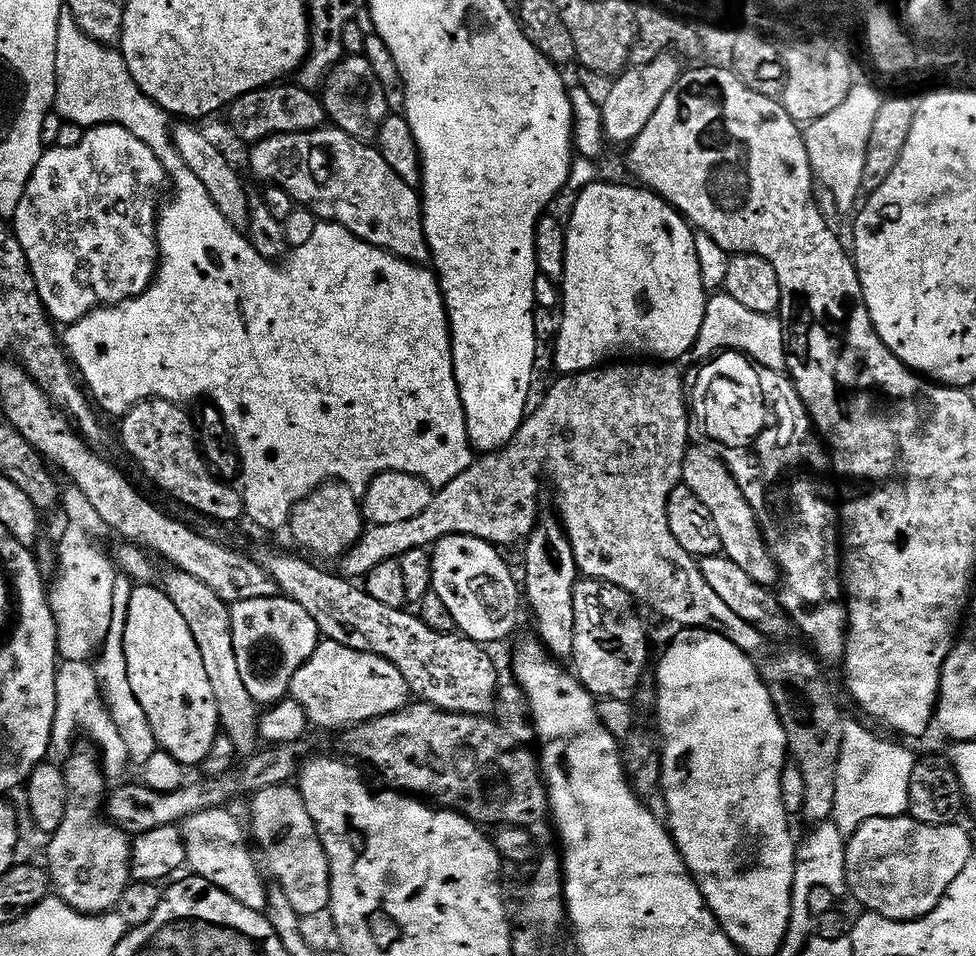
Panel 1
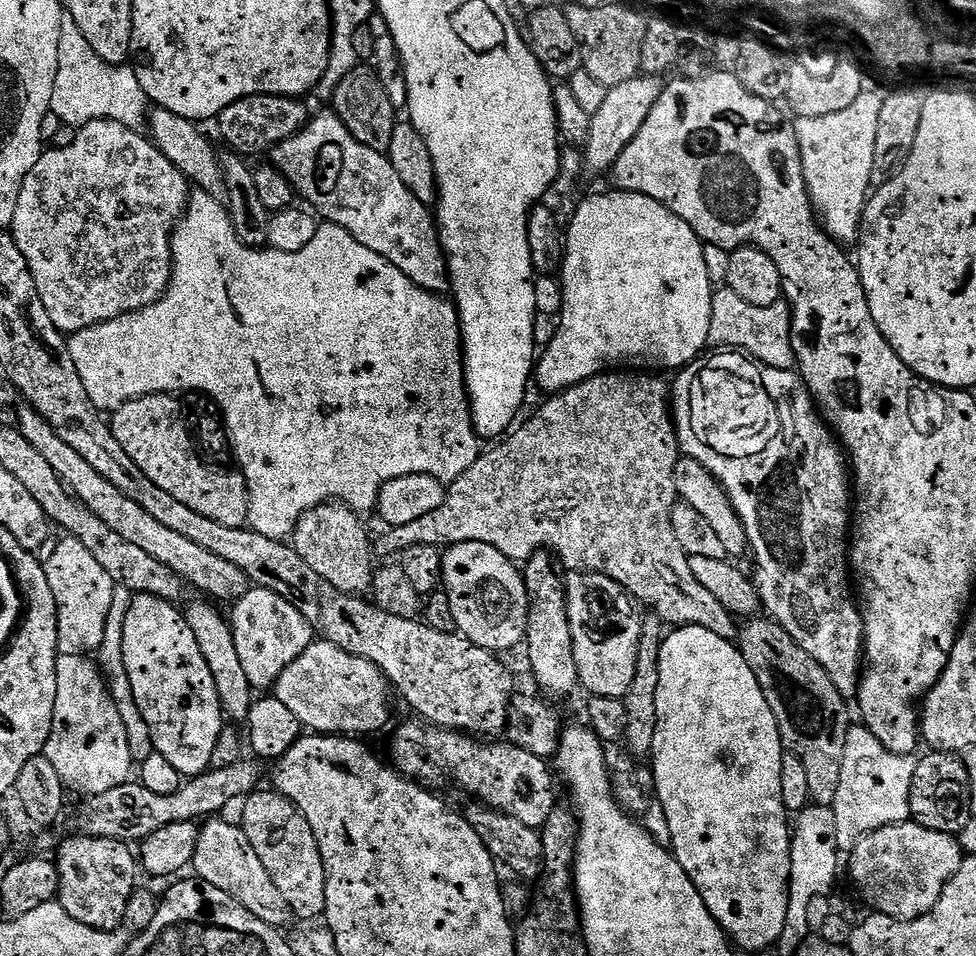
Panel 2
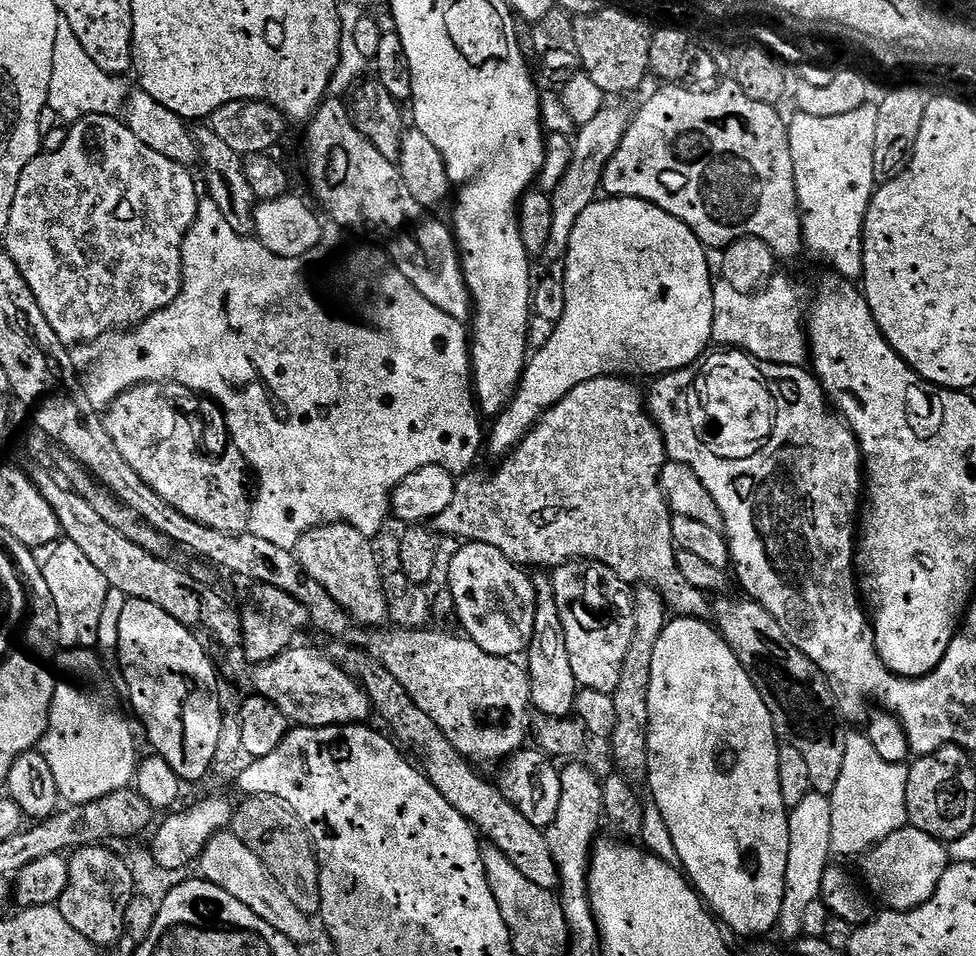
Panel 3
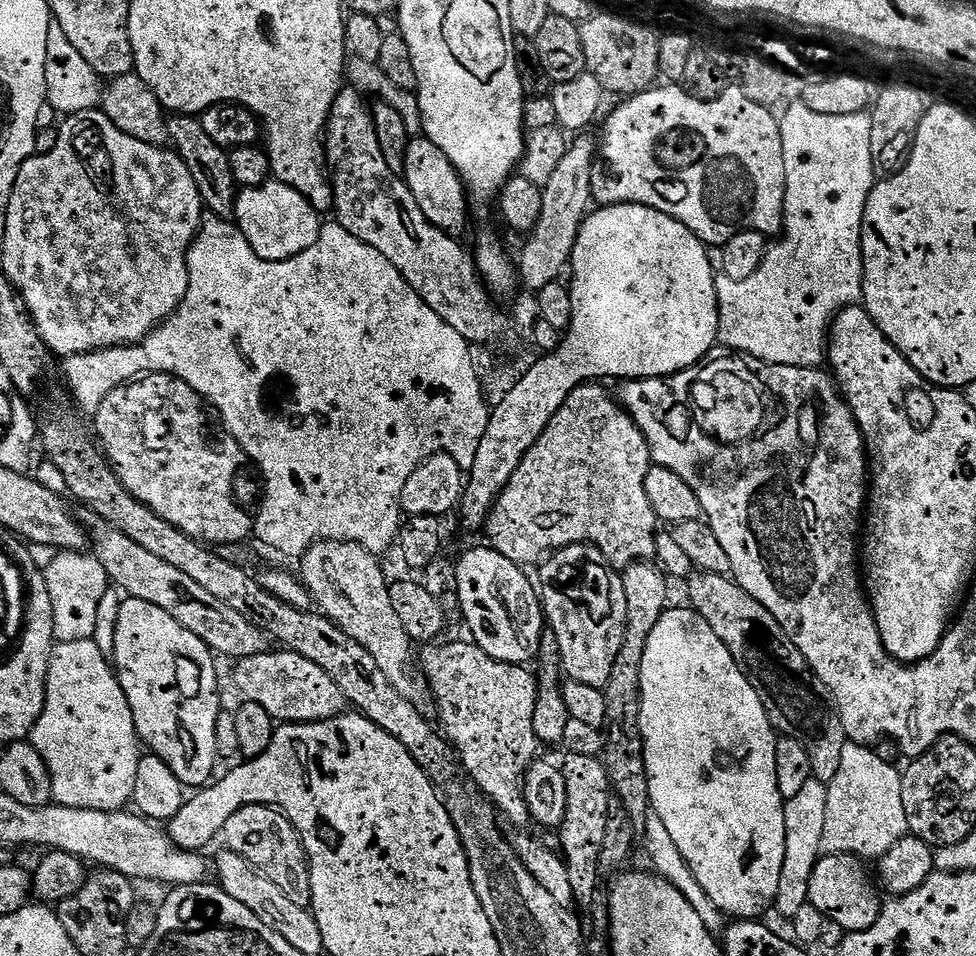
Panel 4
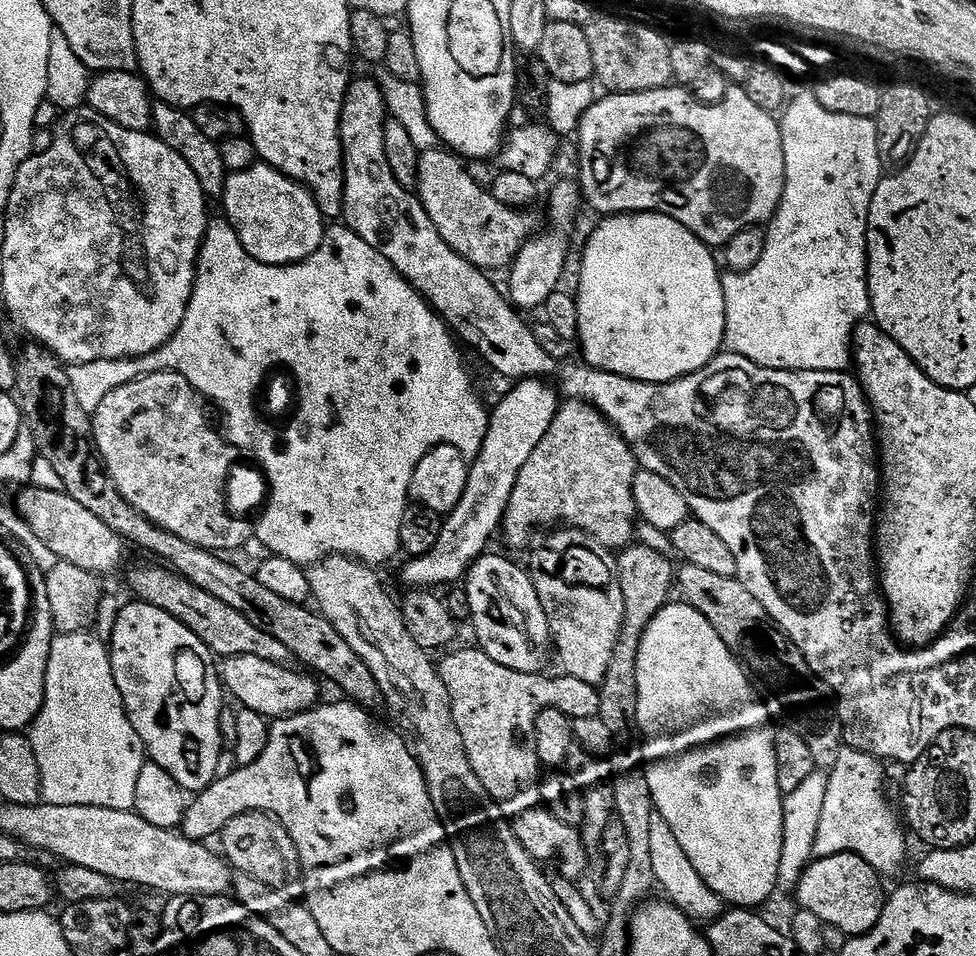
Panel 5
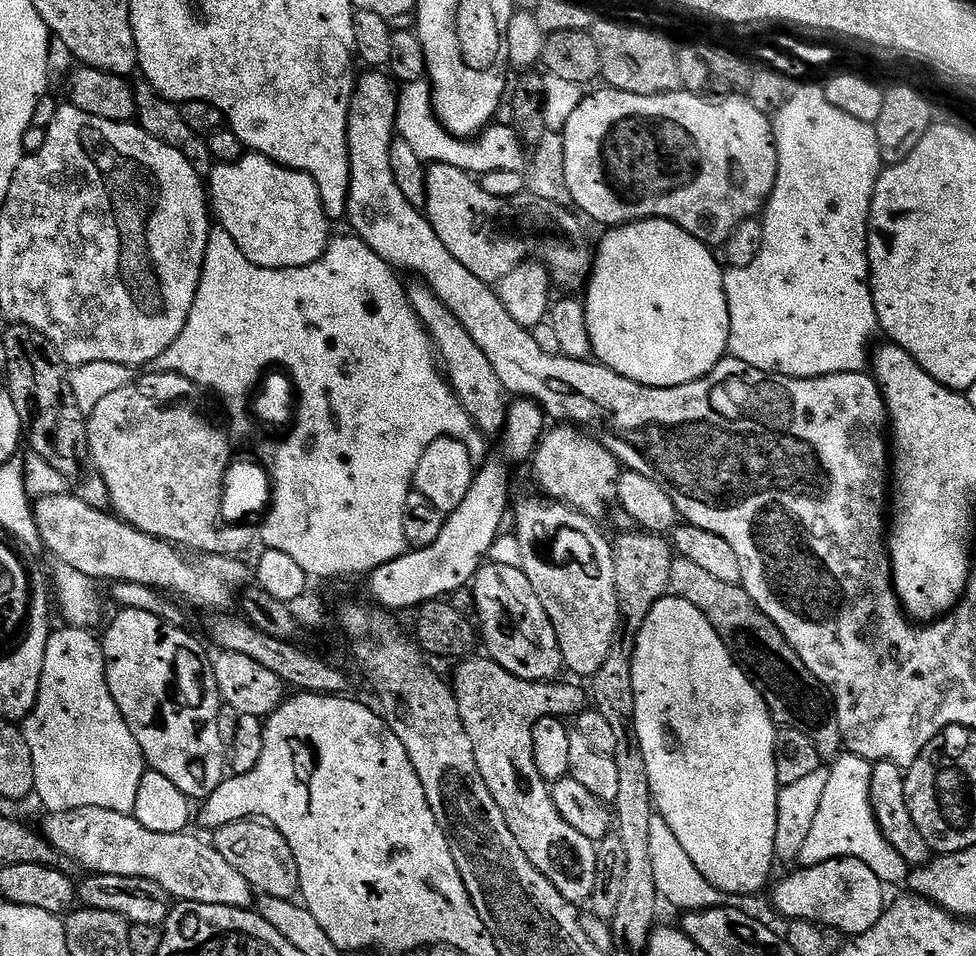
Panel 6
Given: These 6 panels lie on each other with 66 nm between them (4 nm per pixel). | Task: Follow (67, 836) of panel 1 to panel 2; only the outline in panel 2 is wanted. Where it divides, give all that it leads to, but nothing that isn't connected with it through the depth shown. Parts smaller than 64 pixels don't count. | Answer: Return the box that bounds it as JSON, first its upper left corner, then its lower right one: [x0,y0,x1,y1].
[54,835,138,932]

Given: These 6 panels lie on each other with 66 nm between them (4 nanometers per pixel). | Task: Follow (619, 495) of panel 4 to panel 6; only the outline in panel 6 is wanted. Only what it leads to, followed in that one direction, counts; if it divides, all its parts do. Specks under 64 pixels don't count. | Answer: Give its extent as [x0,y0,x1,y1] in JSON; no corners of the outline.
[530,426,622,518]

